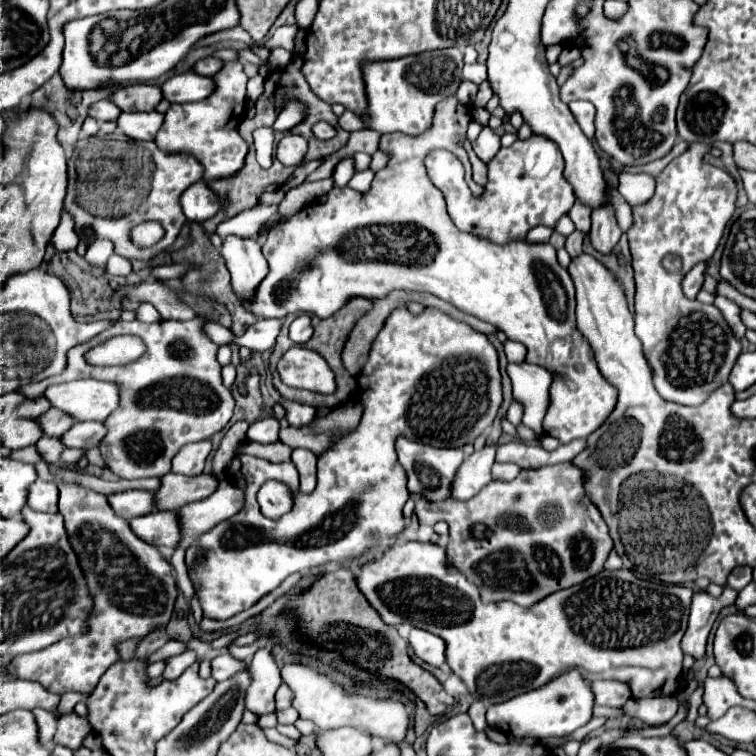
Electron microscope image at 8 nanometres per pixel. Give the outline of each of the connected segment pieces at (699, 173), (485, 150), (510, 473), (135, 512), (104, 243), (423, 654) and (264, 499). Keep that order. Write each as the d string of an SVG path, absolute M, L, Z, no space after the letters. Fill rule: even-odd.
M692 144L684 154L674 158L658 176L656 176L656 194L640 206L632 206L632 226L626 232L631 265L636 278L636 336L644 346L644 356L652 368L652 380L656 392L676 404L698 406L702 404L716 386L728 380L728 374L740 354L740 340L734 338L732 330L724 322L720 310L712 304L698 304L688 300L682 294L680 282L686 272L696 262L708 262L722 238L724 226L732 218L736 206L736 184L730 174L718 166L704 162L704 154L710 152L706 144ZM666 258L674 258L676 268L670 268Z
M484 126L480 136L476 138L476 142L472 144L472 148L482 162L488 162L500 150L500 136L494 130L490 130L488 126Z
M494 464L492 468L492 478L494 480L514 480L520 474L520 466L514 464Z
M124 490L124 492L110 494L108 504L120 518L126 518L126 520L144 516L154 510L152 494L146 490Z
M96 240L96 242L88 248L84 260L86 260L90 266L104 266L110 256L112 256L112 242L108 242L108 240Z
M414 628L410 632L408 642L414 648L416 656L420 660L424 660L426 664L440 668L446 662L446 654L444 654L446 652L446 642L442 638L438 638L438 636L434 636L432 632Z
M270 480L257 493L260 510L267 518L276 520L293 506L292 492L287 485Z

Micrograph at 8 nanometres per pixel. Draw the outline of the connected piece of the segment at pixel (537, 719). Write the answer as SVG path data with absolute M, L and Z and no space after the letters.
M570 670L556 676L552 682L548 682L548 686L542 686L540 690L532 690L528 694L510 698L508 702L490 706L486 720L490 728L496 728L500 732L542 740L548 736L568 736L576 728L584 726L592 716L592 706L594 698L590 684L580 678L578 670Z

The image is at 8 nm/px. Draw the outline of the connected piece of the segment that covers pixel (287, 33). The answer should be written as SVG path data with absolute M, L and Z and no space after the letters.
M280 26L280 28L274 30L272 38L268 38L264 46L266 46L266 48L282 46L282 48L286 48L288 52L296 52L296 42L294 42L296 32L298 32L296 26Z

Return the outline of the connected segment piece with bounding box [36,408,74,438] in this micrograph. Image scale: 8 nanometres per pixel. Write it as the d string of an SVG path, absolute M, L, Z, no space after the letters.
M50 408L48 410L48 414L44 414L44 416L38 416L36 418L42 426L42 434L44 436L60 436L60 434L64 434L64 430L68 430L74 422L72 422L72 418L66 418L66 414L64 412L60 412L60 410L56 410L56 408Z

